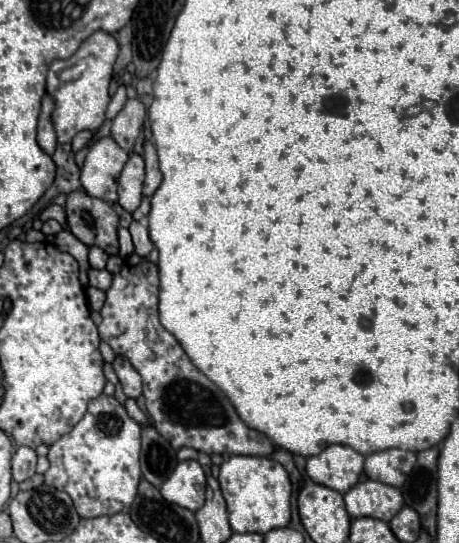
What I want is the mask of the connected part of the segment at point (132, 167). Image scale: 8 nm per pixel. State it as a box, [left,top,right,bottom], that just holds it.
[119,151,145,213]

